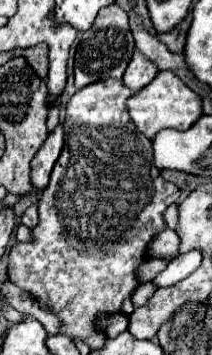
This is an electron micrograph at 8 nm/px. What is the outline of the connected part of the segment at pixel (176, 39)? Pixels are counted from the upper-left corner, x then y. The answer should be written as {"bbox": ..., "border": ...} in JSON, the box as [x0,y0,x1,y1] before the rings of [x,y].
{"bbox":[158,16,190,54],"border":[[[190,16],[186,18],[186,22],[182,22],[182,24],[178,24],[176,26],[176,30],[170,30],[170,32],[166,32],[166,34],[158,34],[158,38],[168,46],[168,48],[172,48],[172,52],[178,52],[178,54],[182,54],[184,52],[184,46],[186,46],[186,34],[188,34],[188,28],[190,28]]]}

